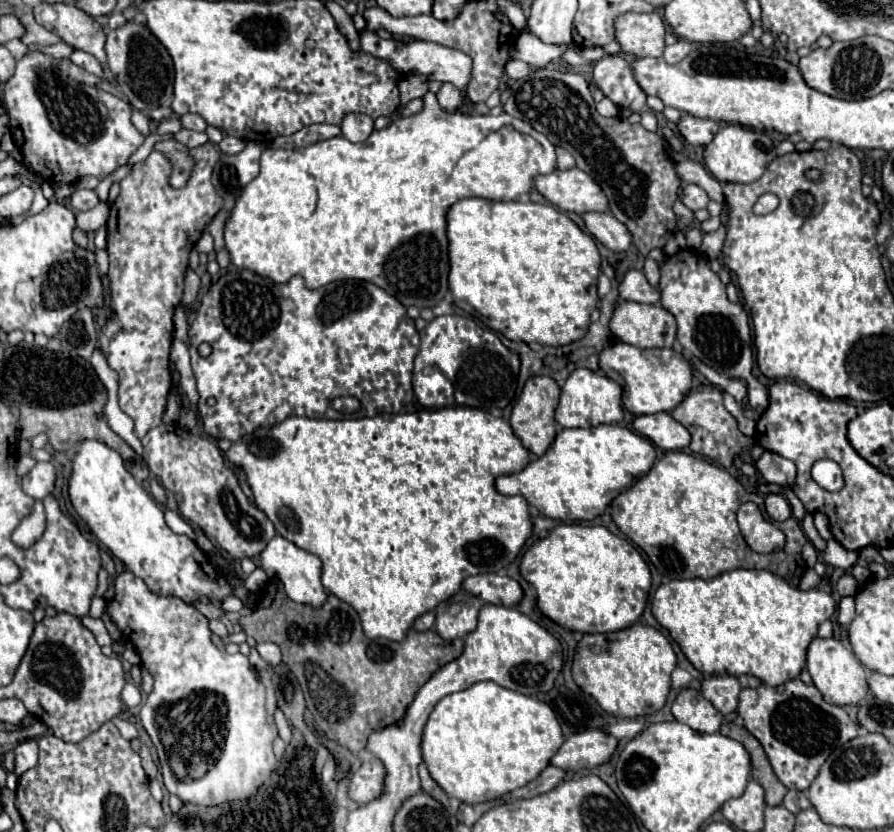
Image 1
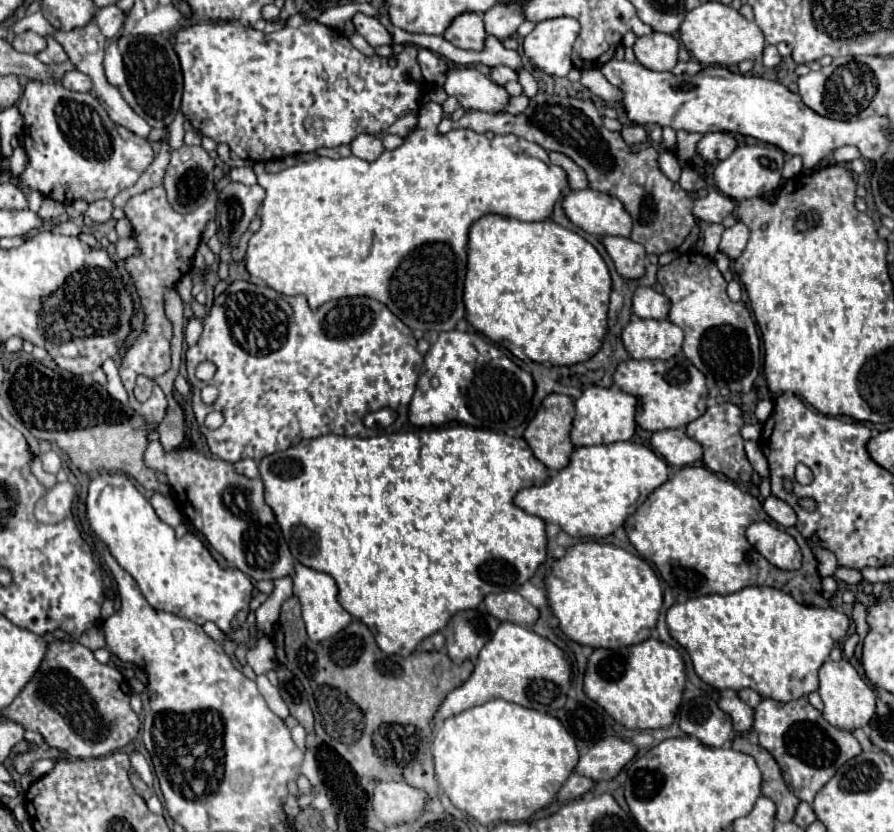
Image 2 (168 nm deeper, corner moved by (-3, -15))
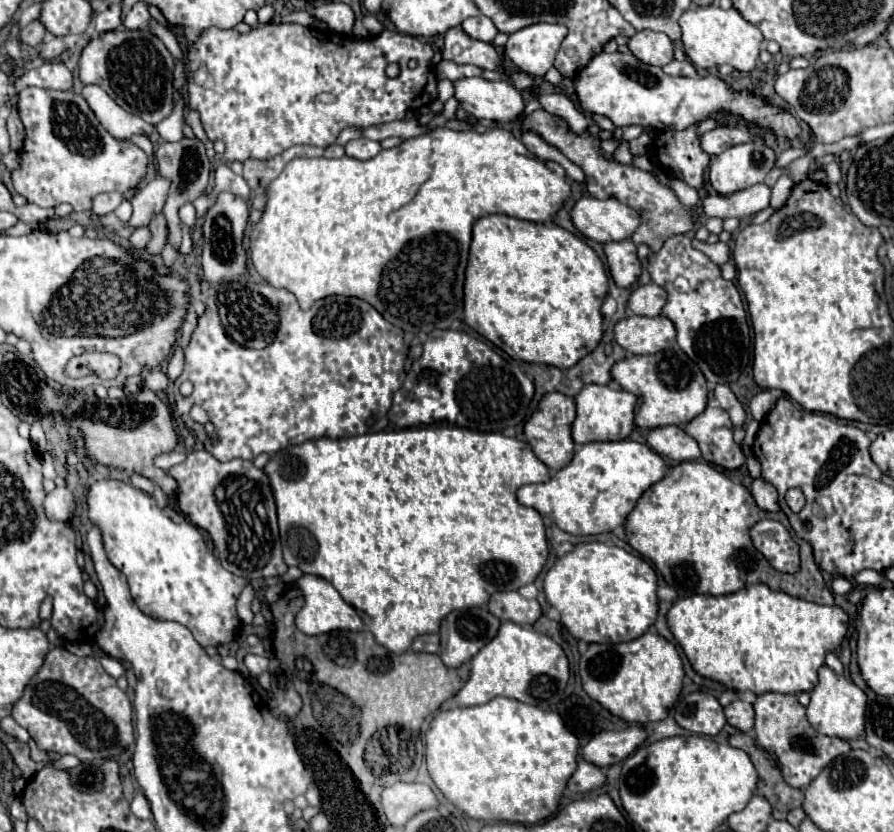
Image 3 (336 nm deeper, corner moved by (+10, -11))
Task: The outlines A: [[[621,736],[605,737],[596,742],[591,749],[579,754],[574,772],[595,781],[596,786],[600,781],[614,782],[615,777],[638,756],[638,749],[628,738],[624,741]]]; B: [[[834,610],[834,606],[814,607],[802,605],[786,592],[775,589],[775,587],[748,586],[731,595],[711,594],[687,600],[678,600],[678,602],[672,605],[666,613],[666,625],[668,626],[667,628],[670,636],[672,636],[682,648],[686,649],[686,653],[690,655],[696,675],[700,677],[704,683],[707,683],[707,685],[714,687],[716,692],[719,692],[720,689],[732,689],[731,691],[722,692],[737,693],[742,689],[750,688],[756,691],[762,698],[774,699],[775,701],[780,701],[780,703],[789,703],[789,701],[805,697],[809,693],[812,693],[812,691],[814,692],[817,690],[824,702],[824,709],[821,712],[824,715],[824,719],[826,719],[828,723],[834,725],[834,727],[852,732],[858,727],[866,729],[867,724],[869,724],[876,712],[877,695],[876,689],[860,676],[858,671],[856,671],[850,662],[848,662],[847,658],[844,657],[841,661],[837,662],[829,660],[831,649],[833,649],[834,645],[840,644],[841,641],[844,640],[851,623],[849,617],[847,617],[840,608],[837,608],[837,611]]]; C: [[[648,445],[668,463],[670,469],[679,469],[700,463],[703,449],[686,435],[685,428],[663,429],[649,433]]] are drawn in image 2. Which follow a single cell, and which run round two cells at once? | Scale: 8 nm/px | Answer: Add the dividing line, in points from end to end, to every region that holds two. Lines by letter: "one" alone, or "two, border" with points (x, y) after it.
A: one
B: two, border (829, 660), (826, 660), (819, 667), (817, 672), (817, 690)
C: one

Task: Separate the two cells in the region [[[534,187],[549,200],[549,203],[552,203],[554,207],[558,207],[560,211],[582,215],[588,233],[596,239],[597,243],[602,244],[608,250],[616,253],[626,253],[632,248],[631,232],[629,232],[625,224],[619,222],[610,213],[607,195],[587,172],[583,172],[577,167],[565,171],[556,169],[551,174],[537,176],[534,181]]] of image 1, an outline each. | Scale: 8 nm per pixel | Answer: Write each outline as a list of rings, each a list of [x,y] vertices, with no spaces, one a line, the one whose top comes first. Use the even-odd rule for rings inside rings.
[[[577,167],[537,176],[534,187],[564,213],[610,212],[609,199],[601,186]]]
[[[587,212],[582,218],[588,233],[608,250],[626,253],[632,248],[631,232],[610,212]]]

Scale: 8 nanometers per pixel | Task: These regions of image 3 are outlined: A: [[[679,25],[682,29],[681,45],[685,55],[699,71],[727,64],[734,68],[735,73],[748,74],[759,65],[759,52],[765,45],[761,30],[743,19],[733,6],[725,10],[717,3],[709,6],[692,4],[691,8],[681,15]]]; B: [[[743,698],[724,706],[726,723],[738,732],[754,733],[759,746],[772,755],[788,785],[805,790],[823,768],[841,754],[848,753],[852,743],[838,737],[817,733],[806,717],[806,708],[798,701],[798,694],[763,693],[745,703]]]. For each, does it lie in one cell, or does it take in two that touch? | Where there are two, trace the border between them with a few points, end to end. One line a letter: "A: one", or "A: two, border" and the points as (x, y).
A: one
B: two, border (753, 701), (754, 717), (753, 732)

